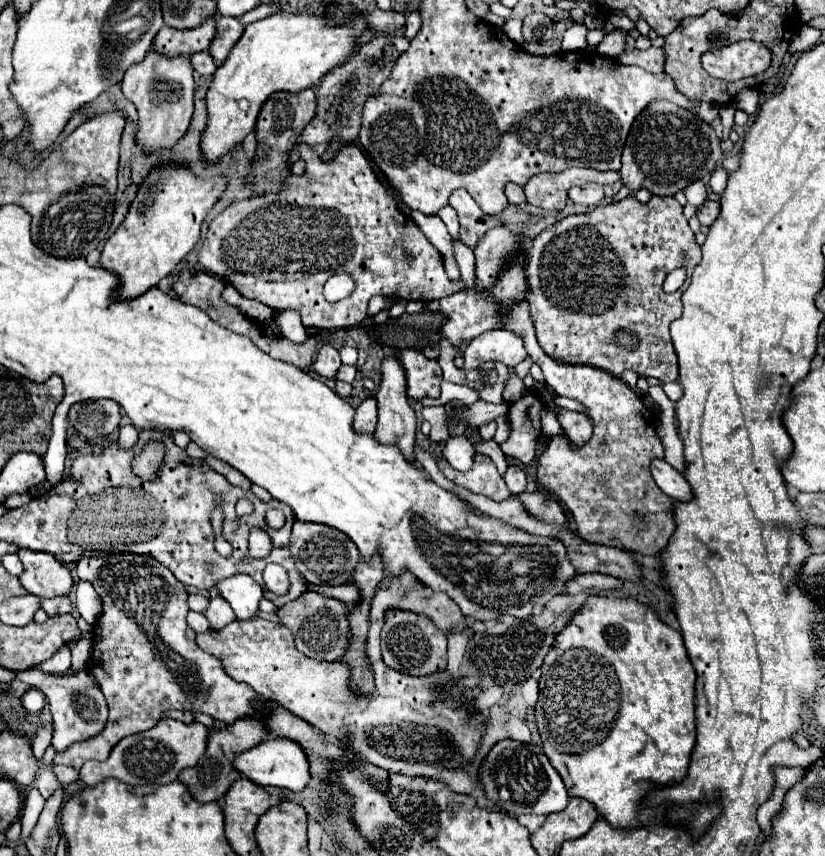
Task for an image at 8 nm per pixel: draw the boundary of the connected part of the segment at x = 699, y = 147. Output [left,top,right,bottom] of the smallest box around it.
[621,101,723,197]

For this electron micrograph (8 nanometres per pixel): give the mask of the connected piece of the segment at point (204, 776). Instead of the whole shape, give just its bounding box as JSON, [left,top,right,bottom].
[179,713,269,803]

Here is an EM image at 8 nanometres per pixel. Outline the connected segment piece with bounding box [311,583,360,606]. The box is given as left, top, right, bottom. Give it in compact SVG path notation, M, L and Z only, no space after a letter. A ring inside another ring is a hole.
M345 583L341 587L315 587L311 585L313 591L319 591L321 595L327 595L327 597L335 597L335 599L341 599L350 606L354 606L360 599L359 591L355 586L355 583Z

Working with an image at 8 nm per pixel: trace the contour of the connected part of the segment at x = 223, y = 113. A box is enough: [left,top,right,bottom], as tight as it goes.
[199,13,367,165]

